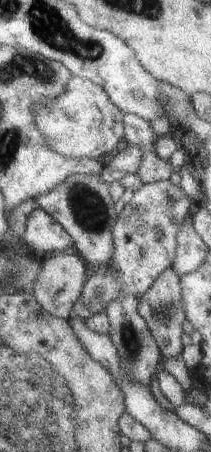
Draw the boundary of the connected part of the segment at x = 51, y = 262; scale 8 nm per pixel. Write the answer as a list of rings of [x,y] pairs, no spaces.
[[[74,250],[53,253],[44,257],[41,261],[41,272],[39,272],[37,282],[35,282],[35,287],[33,288],[33,294],[37,303],[47,313],[51,313],[52,316],[70,321],[70,317],[73,315],[73,304],[75,304],[79,296],[81,296],[89,273],[90,268]]]

